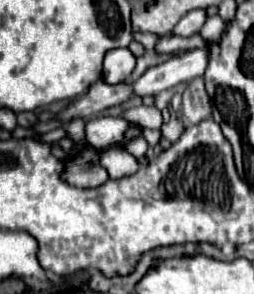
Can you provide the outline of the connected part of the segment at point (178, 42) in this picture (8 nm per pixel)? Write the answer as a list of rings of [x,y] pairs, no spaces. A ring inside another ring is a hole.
[[[163,35],[157,39],[155,43],[155,53],[167,53],[167,55],[173,55],[173,53],[181,53],[181,51],[189,51],[189,49],[195,49],[195,47],[203,47],[203,39],[199,35],[193,35],[191,39],[185,39],[185,37],[175,37],[175,35]]]

